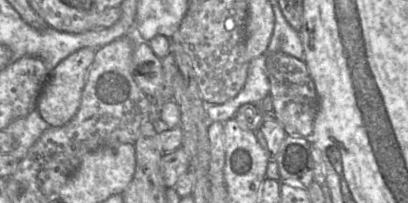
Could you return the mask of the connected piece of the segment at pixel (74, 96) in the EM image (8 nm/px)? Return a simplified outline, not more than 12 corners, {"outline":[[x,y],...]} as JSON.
{"outline":[[81,48],[51,72],[37,102],[49,126],[77,113],[95,48]]}

